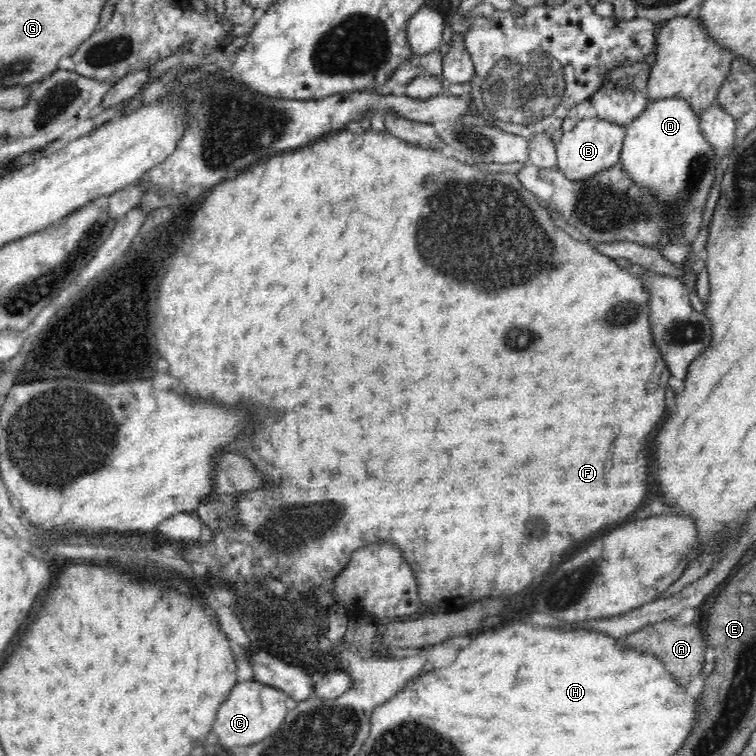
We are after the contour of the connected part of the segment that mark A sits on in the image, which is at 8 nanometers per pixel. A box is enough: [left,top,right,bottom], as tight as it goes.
[622,620,706,688]

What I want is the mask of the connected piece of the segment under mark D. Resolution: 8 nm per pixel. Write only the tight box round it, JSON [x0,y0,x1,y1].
[618,98,717,246]

